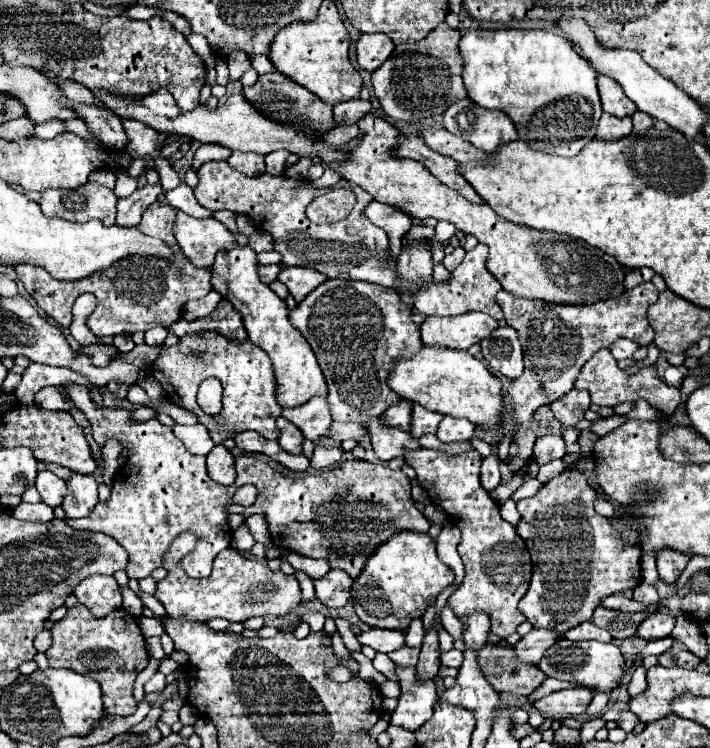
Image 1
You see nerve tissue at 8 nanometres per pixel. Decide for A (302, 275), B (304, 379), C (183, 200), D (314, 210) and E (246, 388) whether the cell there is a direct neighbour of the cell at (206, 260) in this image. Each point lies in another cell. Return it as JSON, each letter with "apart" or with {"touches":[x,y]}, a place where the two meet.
{"A":"apart","B":{"touches":[216,255]},"C":{"touches":[193,216]},"D":"apart","E":"apart"}

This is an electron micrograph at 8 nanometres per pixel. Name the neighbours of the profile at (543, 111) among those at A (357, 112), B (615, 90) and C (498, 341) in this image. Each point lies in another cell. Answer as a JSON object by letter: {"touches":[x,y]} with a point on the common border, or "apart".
{"A":"apart","B":{"touches":[598,94]},"C":"apart"}

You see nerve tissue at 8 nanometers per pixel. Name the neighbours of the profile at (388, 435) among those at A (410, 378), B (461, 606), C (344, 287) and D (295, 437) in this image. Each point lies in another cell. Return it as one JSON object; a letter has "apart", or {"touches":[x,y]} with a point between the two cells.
{"A":"apart","B":{"touches":[411,450]},"C":{"touches":[372,419]},"D":"apart"}

